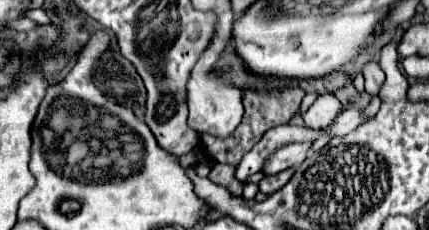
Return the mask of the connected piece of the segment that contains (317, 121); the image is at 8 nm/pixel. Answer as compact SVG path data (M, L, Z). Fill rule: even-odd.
M318 95L312 107L304 113L304 125L310 129L324 129L338 117L340 111L342 103L334 95Z

